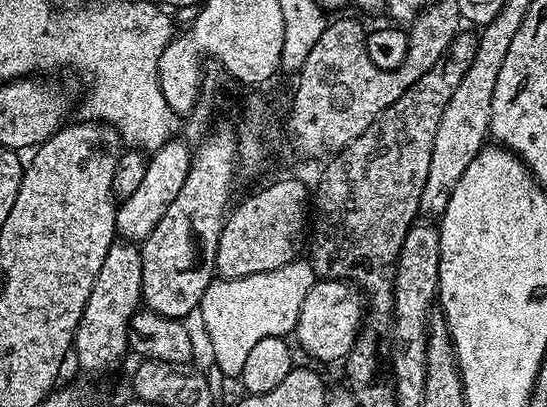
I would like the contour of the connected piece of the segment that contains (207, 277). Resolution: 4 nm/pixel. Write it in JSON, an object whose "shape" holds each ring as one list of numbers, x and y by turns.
{"shape":[[144,241,141,248,146,250,146,290,142,292,145,308,151,313,162,317,186,319,190,312,201,306,202,298,206,296,206,288,210,286,215,276,215,261,217,249,150,249]]}

